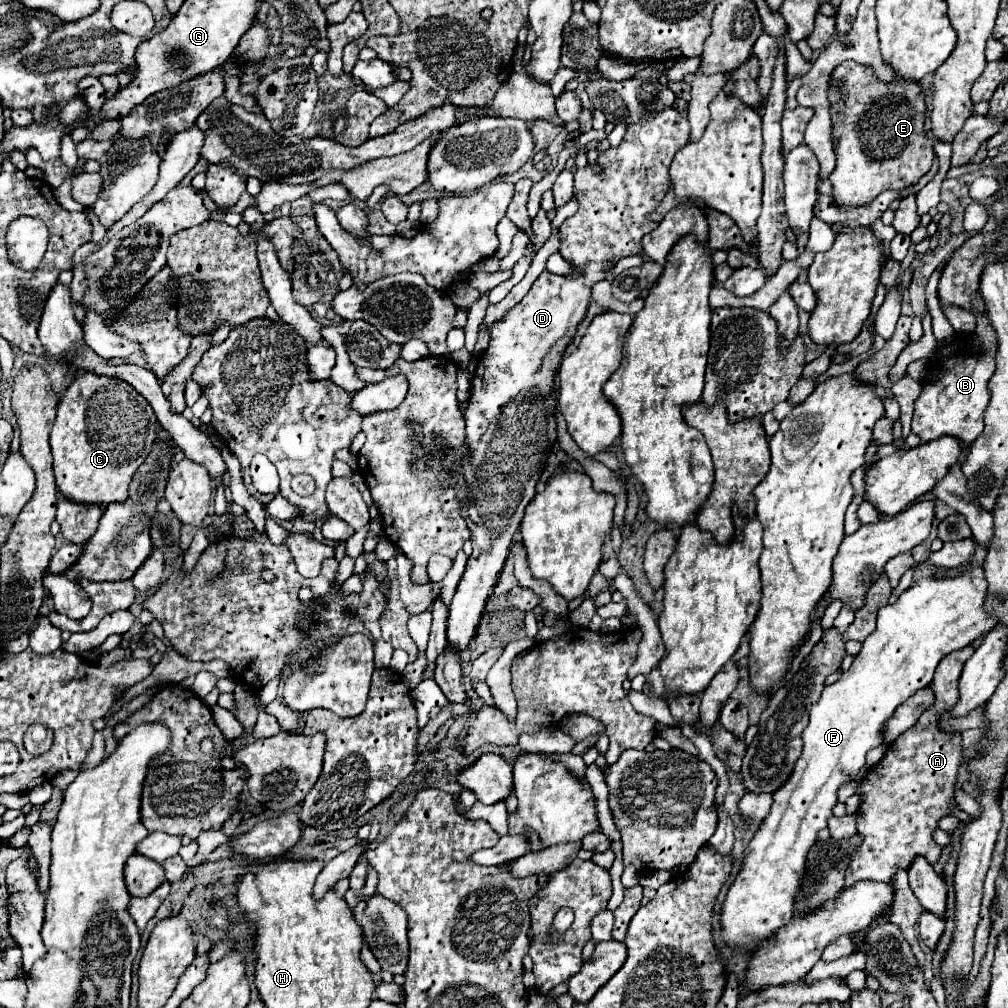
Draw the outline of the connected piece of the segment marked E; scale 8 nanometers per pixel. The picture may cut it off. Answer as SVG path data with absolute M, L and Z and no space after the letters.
M850 60L836 66L832 80L848 92L846 100L838 100L830 82L832 140L836 144L836 168L830 174L830 182L834 184L836 204L846 208L866 206L884 190L914 186L930 170L934 160L934 144L924 136L926 100L920 84L900 76L894 84L882 84L870 68Z

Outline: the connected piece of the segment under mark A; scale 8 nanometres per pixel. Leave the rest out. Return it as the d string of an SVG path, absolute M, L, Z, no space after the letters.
M966 646L960 652L946 654L942 662L936 668L936 676L930 682L930 688L934 690L934 704L930 710L926 710L918 722L906 730L902 736L896 738L896 742L886 750L884 758L870 768L870 772L858 782L860 794L860 808L858 808L858 834L862 836L862 844L856 848L856 854L852 856L848 868L846 868L846 886L852 886L858 880L876 880L876 882L888 882L894 884L894 876L898 870L908 870L914 862L914 856L926 858L930 864L936 864L942 846L934 842L934 832L938 828L938 820L942 816L950 816L958 802L954 798L954 784L958 776L958 768L962 762L962 738L960 734L948 734L938 726L938 720L944 712L950 712L954 708L954 702L958 702L958 676L962 672L962 664L972 656L974 648Z

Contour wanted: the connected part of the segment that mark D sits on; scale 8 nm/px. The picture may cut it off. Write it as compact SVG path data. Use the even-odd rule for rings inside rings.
M666 108L650 118L640 118L630 124L620 146L608 148L604 154L596 158L598 166L604 166L604 172L594 172L590 166L578 168L574 172L574 196L578 200L578 212L564 220L560 226L560 248L564 260L572 264L572 274L558 276L544 270L538 280L532 284L530 292L508 310L500 320L496 320L490 328L492 342L490 348L480 356L478 368L472 378L472 394L468 402L466 418L466 446L470 450L472 460L464 460L464 480L468 486L468 500L462 508L462 516L472 532L472 554L468 558L466 570L460 578L456 594L450 604L448 616L448 640L452 650L462 650L470 644L478 630L478 622L484 610L488 596L492 594L494 582L500 576L500 570L508 558L508 550L514 538L514 532L520 528L524 518L524 510L536 494L536 482L546 466L546 460L556 442L556 372L560 368L562 354L572 344L576 336L578 324L586 318L592 286L606 278L606 272L616 266L616 262L624 256L642 252L642 236L652 232L658 224L648 218L650 212L662 202L670 188L668 168L674 154L686 144L690 138L688 114L678 112L676 108Z

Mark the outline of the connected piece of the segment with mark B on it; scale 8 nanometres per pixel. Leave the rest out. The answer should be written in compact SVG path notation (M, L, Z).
M958 352L940 362L938 380L932 384L924 384L924 390L914 404L912 432L920 436L922 444L938 440L942 436L954 436L964 448L970 448L970 444L984 430L984 410L990 402L988 382L994 374L994 368L994 358L972 356L966 352Z

